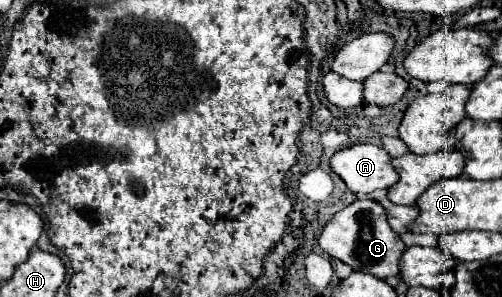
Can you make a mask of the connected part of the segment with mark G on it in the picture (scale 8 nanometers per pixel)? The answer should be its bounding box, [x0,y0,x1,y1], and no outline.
[317,198,405,278]

